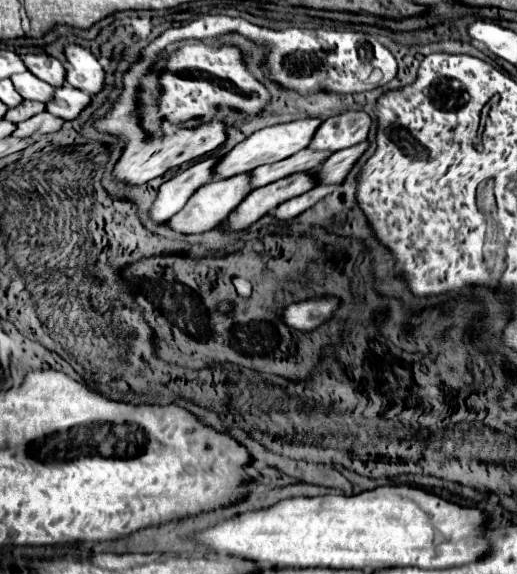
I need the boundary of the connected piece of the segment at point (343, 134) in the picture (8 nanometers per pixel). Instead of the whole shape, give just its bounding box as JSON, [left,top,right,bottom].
[308,111,370,151]

